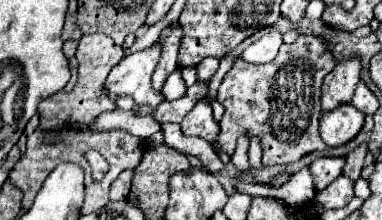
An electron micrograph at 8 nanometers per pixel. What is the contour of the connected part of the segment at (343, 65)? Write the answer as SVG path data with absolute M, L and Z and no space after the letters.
M351 55L339 61L323 81L323 97L321 97L323 111L329 111L341 103L349 103L359 79L361 79L359 55Z

